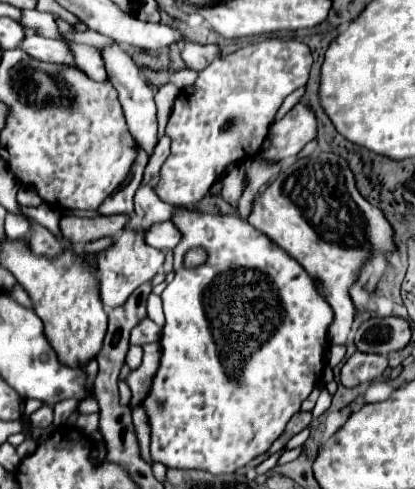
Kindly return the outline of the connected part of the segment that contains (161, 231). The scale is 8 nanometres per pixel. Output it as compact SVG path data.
M157 223L155 227L151 227L145 235L145 241L155 247L155 249L161 249L161 251L167 251L167 249L175 249L177 243L183 239L181 231L171 223Z

